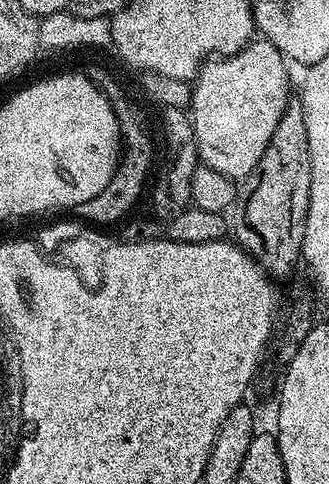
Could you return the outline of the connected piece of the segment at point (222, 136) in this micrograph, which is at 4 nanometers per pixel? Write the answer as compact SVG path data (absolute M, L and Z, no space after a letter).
M255 38L237 54L208 59L199 69L191 90L189 115L199 159L206 167L239 182L250 174L253 166L257 166L261 154L265 154L265 146L269 146L269 138L273 138L273 130L277 130L277 122L281 122L281 114L287 109L287 101L293 96L287 68L289 69L288 61L277 50L277 46L273 46L268 40Z

